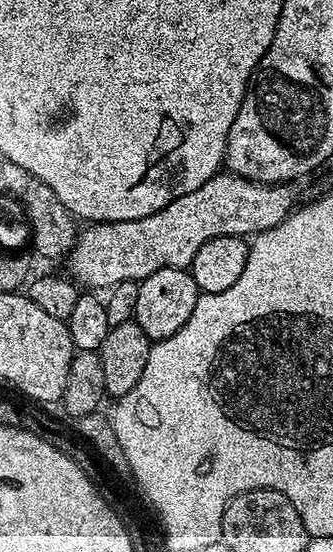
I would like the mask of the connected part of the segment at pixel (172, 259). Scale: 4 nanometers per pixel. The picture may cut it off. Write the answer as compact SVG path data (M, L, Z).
M220 171L214 177L208 179L201 187L197 187L197 191L189 191L189 195L181 195L181 199L173 199L173 203L169 203L159 213L149 215L145 219L133 219L132 221L101 221L98 223L91 223L86 226L87 230L80 232L75 239L75 246L71 248L71 252L65 258L67 264L66 272L69 274L72 281L78 283L80 286L86 287L91 291L107 291L112 285L121 283L122 281L134 281L136 283L144 281L149 275L153 275L153 271L163 269L165 267L173 267L174 269L187 269L191 264L193 255L197 255L197 251L205 243L209 243L209 239L217 239L218 237L241 237L246 238L248 235L256 233L263 233L267 229L277 227L286 219L286 217L296 208L295 193L290 184L284 183L282 185L262 185L256 181L250 181L244 177L236 177L230 171Z

